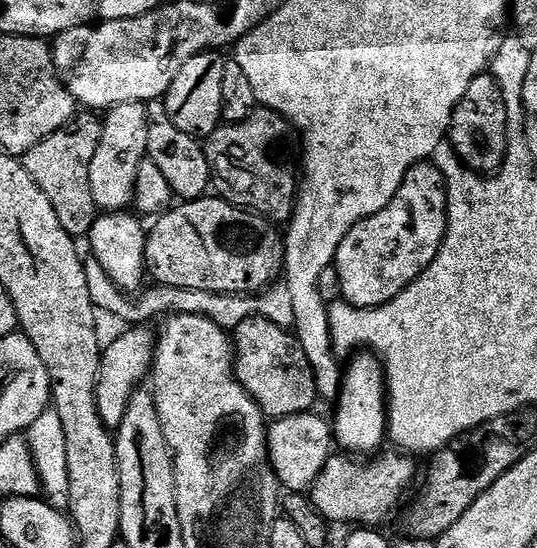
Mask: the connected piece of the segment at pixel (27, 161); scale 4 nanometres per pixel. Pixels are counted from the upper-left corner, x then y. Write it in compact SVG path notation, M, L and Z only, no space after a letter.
M78 114L56 134L44 138L26 156L21 157L22 165L32 174L36 186L44 190L44 198L52 202L52 210L56 210L56 218L60 218L60 226L68 230L75 238L89 237L92 226L98 221L100 209L96 206L96 198L92 198L92 158L96 158L96 149L102 137L102 120L94 114Z

